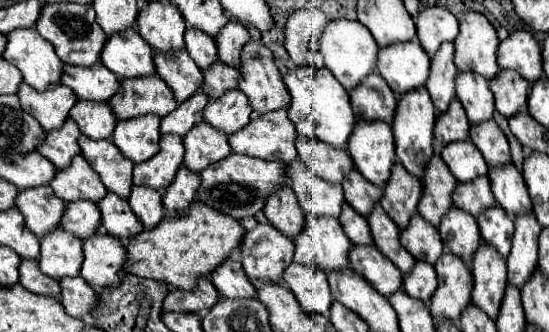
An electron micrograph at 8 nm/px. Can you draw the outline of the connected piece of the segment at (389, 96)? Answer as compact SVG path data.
M378 74L368 76L354 92L350 92L350 102L358 120L366 122L380 120L388 124L392 124L398 106L394 92Z

